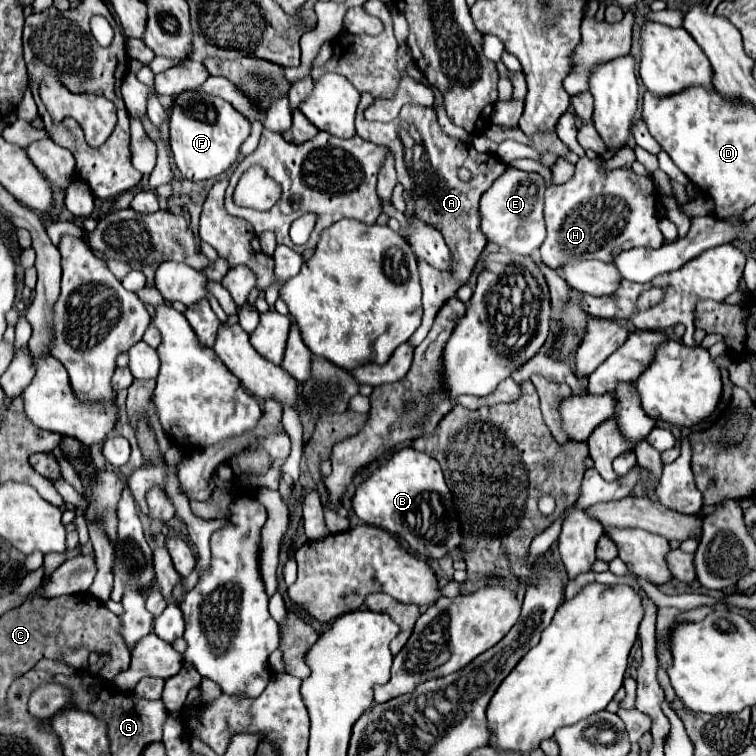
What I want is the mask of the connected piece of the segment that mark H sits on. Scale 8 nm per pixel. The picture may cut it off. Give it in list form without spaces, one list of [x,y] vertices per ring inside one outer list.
[[[582,156],[576,162],[576,174],[572,180],[560,186],[548,186],[546,200],[544,200],[544,216],[546,216],[546,228],[548,236],[540,246],[542,262],[552,268],[560,270],[560,264],[566,264],[568,260],[582,260],[582,258],[594,258],[608,262],[616,254],[646,246],[646,248],[660,248],[664,244],[664,236],[658,230],[658,216],[656,216],[656,192],[650,178],[638,178],[632,170],[602,170],[602,158],[590,160],[588,156]]]

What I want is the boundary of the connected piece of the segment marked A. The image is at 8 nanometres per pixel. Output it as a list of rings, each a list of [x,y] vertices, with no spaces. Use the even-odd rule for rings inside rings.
[[[364,92],[358,106],[358,114],[356,114],[358,136],[360,138],[372,136],[376,144],[388,146],[392,150],[398,182],[404,186],[404,190],[412,192],[412,196],[418,196],[416,216],[422,218],[426,224],[432,224],[434,228],[438,228],[452,252],[452,272],[440,272],[417,259],[422,292],[424,292],[424,298],[422,298],[424,318],[422,318],[420,328],[412,334],[410,344],[418,346],[430,332],[434,316],[444,306],[444,302],[450,300],[456,294],[456,290],[470,278],[472,268],[476,266],[488,242],[484,240],[484,232],[480,232],[478,202],[480,202],[480,196],[492,186],[492,182],[504,172],[504,164],[494,154],[476,152],[472,144],[446,136],[436,120],[434,110],[430,108],[406,104],[396,120],[384,124],[384,122],[370,122],[364,118],[364,110],[372,104],[374,104],[374,98]],[[458,168],[468,168],[472,172],[472,180],[460,182]]]

